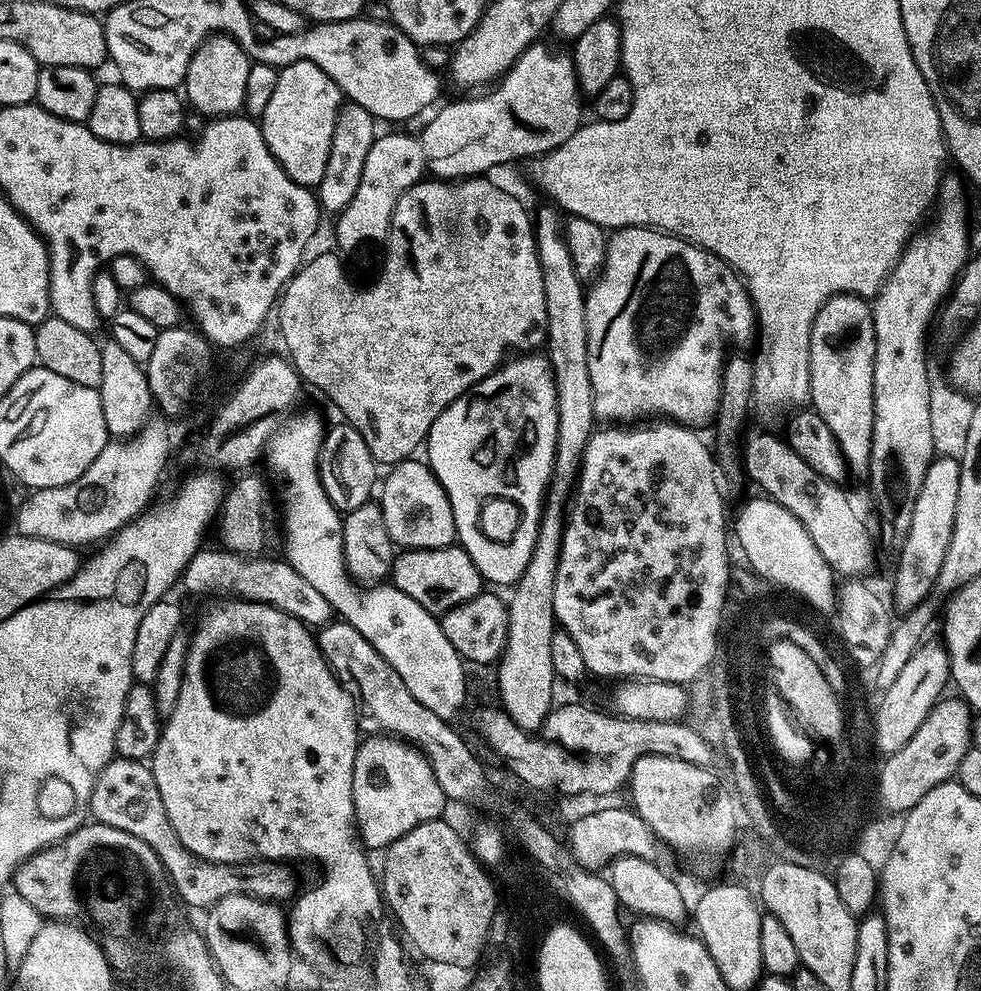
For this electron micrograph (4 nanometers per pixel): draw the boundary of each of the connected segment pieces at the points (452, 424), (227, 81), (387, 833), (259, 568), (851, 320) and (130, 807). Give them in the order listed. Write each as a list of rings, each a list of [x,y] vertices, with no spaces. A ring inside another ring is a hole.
[[[547,355],[517,356],[520,356],[517,360],[501,363],[496,371],[483,376],[467,392],[450,401],[436,415],[426,437],[426,464],[450,502],[456,540],[470,554],[481,577],[488,579],[489,576],[494,583],[505,586],[511,585],[520,576],[536,544],[542,503],[554,471],[559,423],[556,387]]]
[[[223,34],[209,36],[190,58],[184,75],[182,92],[187,103],[191,107],[193,104],[204,118],[219,118],[239,113],[244,107],[249,63],[247,54],[238,46],[238,42]]]
[[[372,734],[358,745],[352,774],[354,826],[361,843],[369,849],[383,849],[422,821],[435,820],[446,805],[442,786],[434,778],[428,759],[399,736]]]
[[[223,546],[216,548],[201,547],[200,551],[194,553],[190,562],[182,571],[182,584],[188,592],[196,596],[204,596],[207,592],[212,594],[227,594],[232,598],[242,600],[253,600],[259,604],[269,604],[271,608],[282,610],[290,614],[296,620],[301,620],[305,626],[320,626],[325,623],[326,605],[322,594],[294,570],[287,560],[277,558],[271,560],[268,554],[248,555],[242,552],[229,552]]]
[[[836,294],[829,304],[819,305],[812,328],[808,331],[808,354],[810,376],[810,404],[813,404],[815,415],[830,426],[834,438],[841,449],[867,449],[870,438],[871,402],[872,402],[872,358],[874,356],[874,338],[870,304],[859,294]]]
[[[123,758],[109,760],[94,782],[88,811],[95,823],[114,826],[114,830],[126,830],[126,834],[142,838],[142,842],[146,842],[146,846],[158,854],[167,883],[176,887],[175,895],[178,900],[180,895],[181,905],[189,904],[192,908],[204,910],[234,892],[255,894],[268,902],[287,901],[295,895],[296,882],[287,863],[253,858],[239,864],[219,864],[213,860],[203,860],[186,850],[186,846],[182,846],[182,838],[178,838],[174,826],[170,826],[166,806],[162,806],[162,794],[158,794],[158,782],[154,782],[152,769],[145,761]]]

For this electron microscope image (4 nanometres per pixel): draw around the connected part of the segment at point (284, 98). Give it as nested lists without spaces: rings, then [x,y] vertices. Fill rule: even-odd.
[[[299,60],[279,69],[274,94],[270,94],[270,102],[266,102],[266,110],[258,117],[258,123],[270,154],[274,154],[274,158],[282,166],[282,170],[286,170],[288,177],[303,188],[315,189],[322,182],[322,174],[326,174],[326,158],[330,154],[334,122],[341,107],[342,93],[339,86],[332,81],[330,74],[326,74],[314,62]]]

